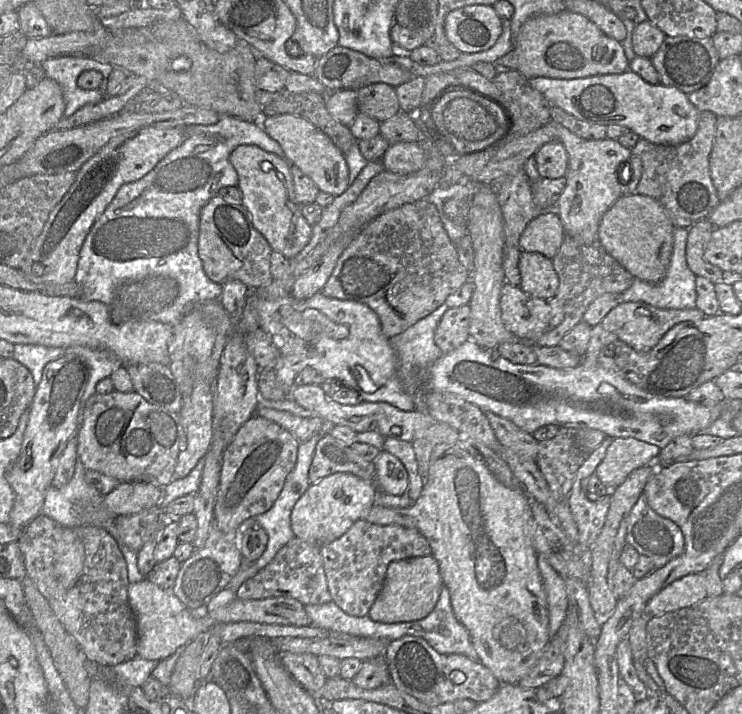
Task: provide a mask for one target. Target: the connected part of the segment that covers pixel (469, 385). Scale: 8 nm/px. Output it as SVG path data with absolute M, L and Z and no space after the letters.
M600 322L591 328L588 349L581 364L570 369L556 369L545 365L515 364L495 354L494 350L481 348L468 339L454 351L443 354L428 370L428 387L432 390L452 393L484 411L491 411L511 420L523 431L533 434L547 424L557 426L581 426L597 429L612 438L632 437L659 447L661 450L679 435L700 433L717 420L724 412L726 404L706 406L684 397L665 397L652 394L628 381L606 355L606 348L617 337L604 330Z

